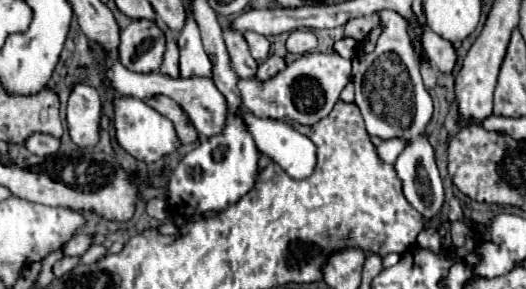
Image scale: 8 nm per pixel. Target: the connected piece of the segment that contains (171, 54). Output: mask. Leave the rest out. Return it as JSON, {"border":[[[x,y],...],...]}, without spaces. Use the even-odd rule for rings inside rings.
{"border":[[[167,40],[167,50],[163,54],[159,72],[167,74],[171,78],[179,78],[179,48],[177,48],[175,40]]]}

